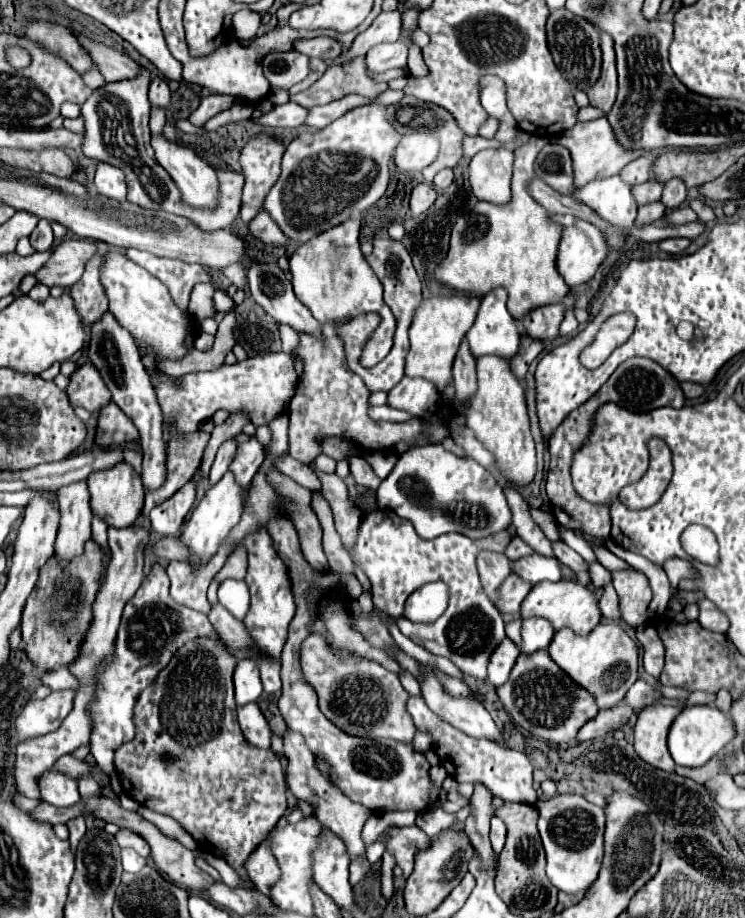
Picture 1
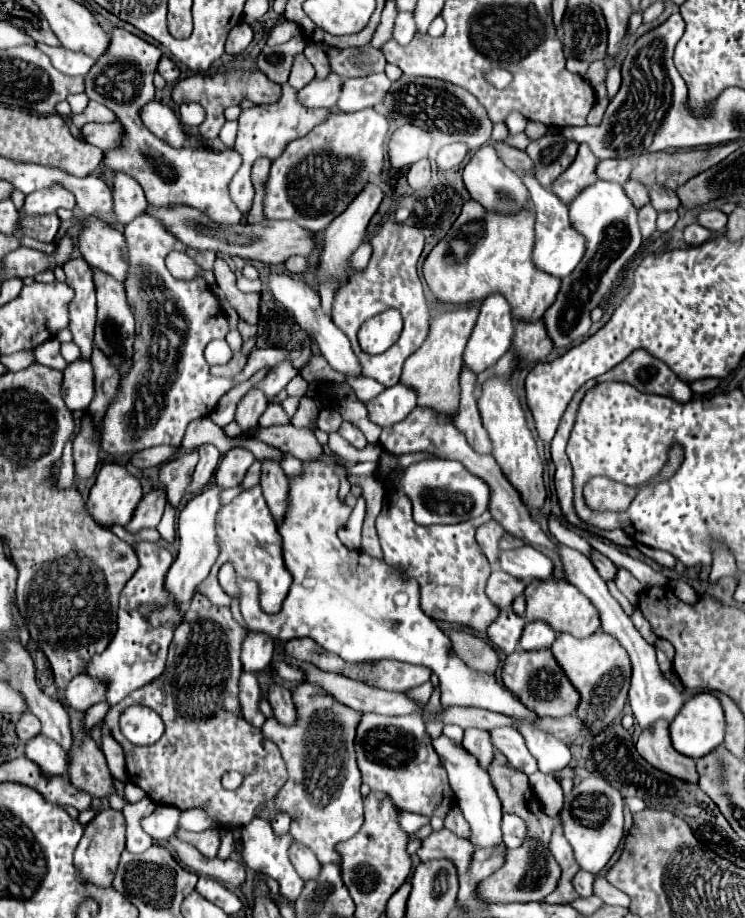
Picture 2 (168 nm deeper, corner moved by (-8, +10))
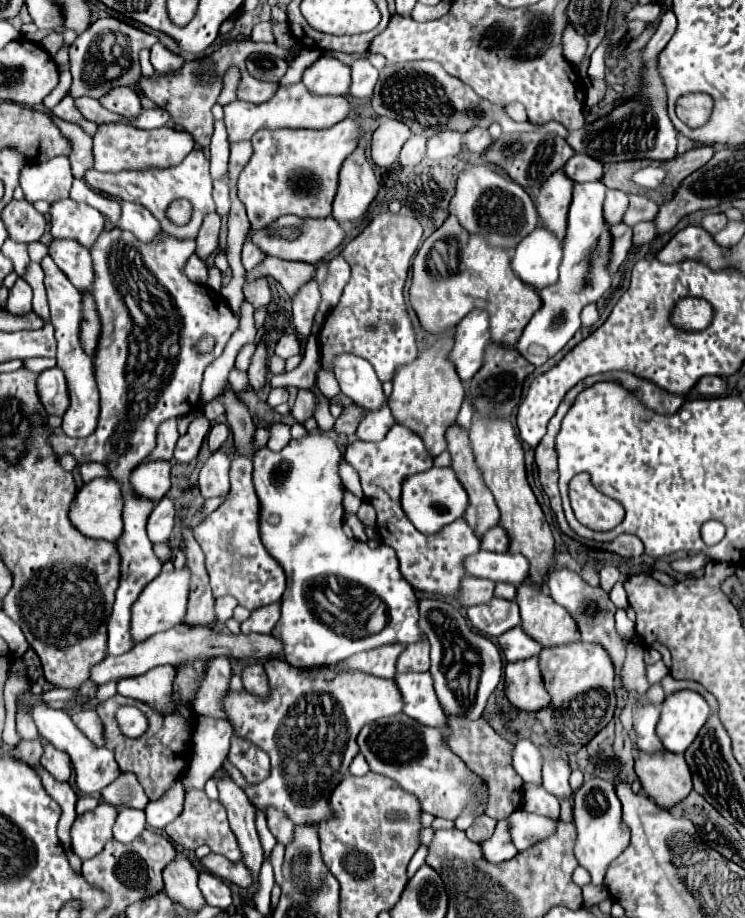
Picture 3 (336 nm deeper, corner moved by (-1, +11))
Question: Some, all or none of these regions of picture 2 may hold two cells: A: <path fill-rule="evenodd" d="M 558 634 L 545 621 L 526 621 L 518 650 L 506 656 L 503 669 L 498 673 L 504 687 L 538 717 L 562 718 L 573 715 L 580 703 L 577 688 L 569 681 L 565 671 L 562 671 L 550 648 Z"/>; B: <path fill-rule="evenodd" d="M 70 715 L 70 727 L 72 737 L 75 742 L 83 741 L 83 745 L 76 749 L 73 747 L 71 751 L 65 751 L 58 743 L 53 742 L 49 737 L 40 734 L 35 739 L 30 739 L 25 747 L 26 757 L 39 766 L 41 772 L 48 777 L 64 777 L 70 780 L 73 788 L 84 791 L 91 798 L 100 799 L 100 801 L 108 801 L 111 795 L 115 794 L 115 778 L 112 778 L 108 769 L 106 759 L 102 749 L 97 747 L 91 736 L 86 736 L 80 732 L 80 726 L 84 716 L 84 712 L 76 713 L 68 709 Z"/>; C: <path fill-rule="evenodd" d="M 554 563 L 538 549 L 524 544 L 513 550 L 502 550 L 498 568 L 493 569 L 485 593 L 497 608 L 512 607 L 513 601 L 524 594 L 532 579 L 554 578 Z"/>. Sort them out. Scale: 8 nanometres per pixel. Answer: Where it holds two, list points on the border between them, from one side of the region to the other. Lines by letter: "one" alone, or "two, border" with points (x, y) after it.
A: two, border (549, 648), (533, 650), (518, 650)
B: two, border (70, 751), (68, 763), (69, 778)
C: two, border (498, 568), (501, 568), (513, 577), (527, 582)

